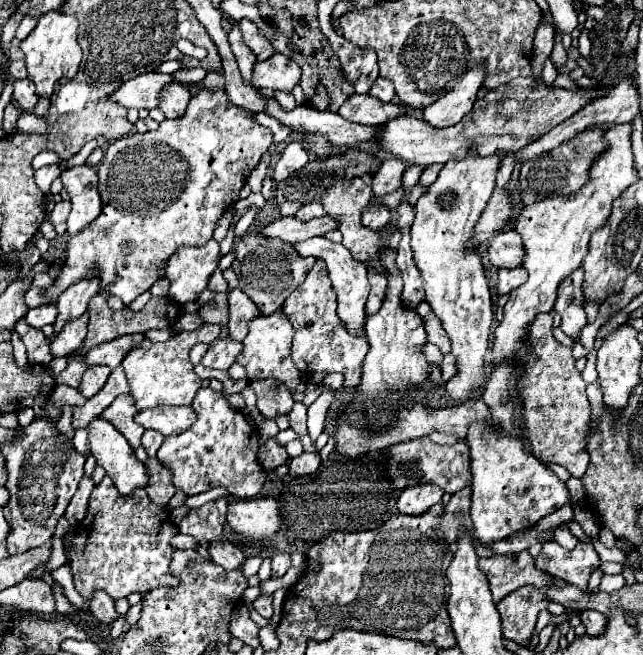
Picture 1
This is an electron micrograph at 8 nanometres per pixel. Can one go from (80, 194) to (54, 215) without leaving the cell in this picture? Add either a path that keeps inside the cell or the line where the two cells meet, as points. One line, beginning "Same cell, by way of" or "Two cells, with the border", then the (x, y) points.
Two cells, with the border (66, 234), (67, 218), (69, 217), (71, 211), (70, 201)

